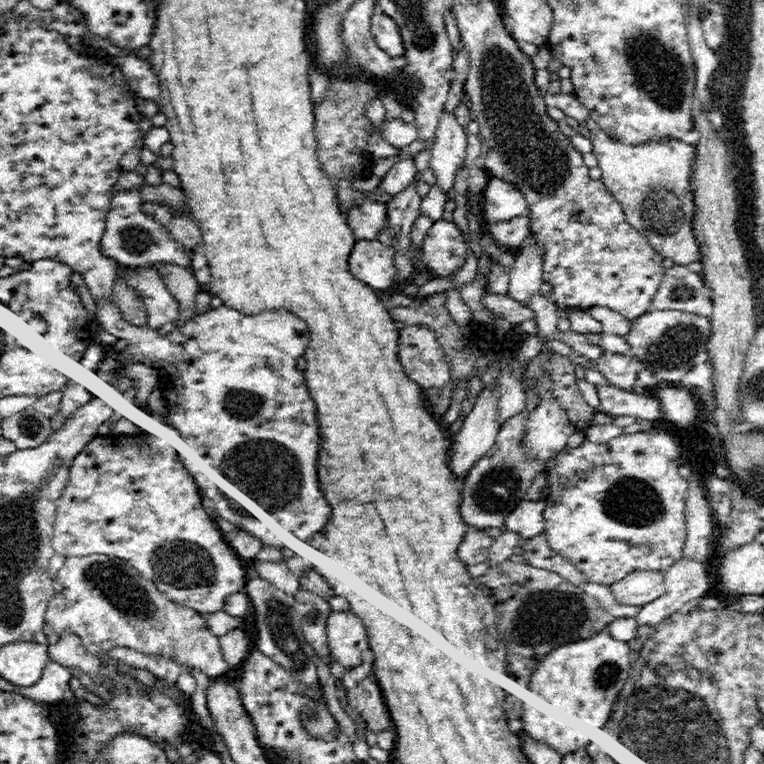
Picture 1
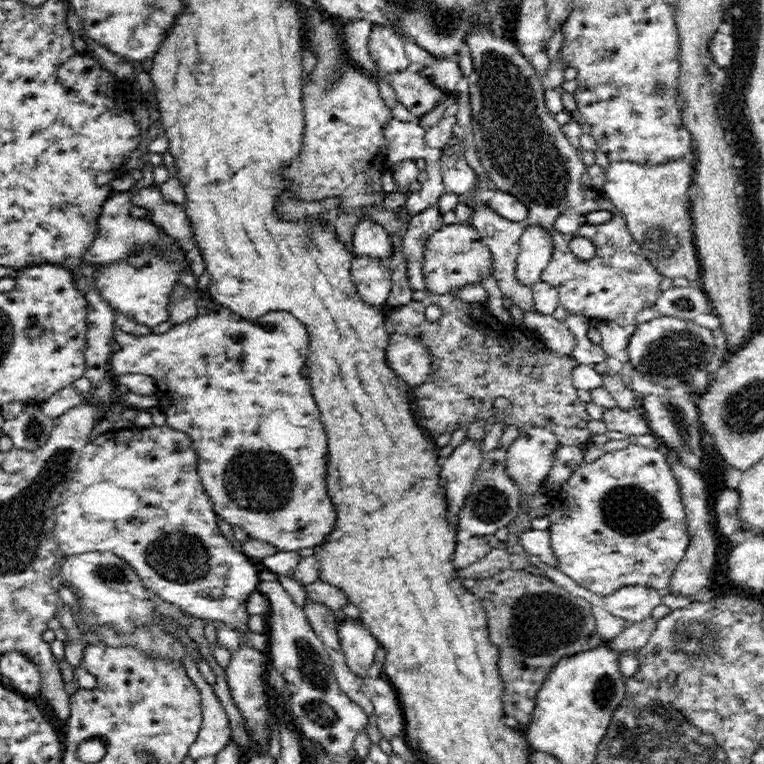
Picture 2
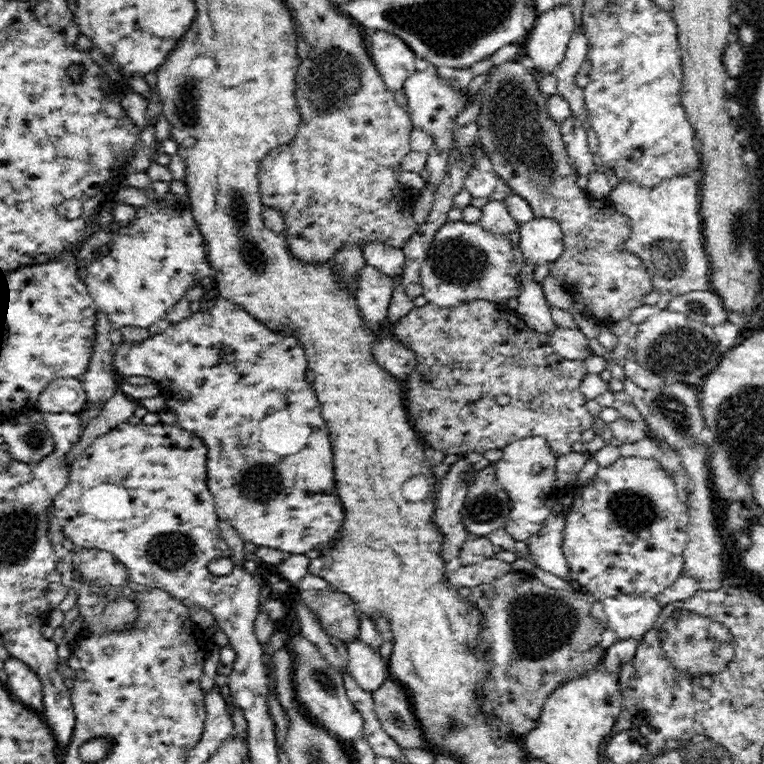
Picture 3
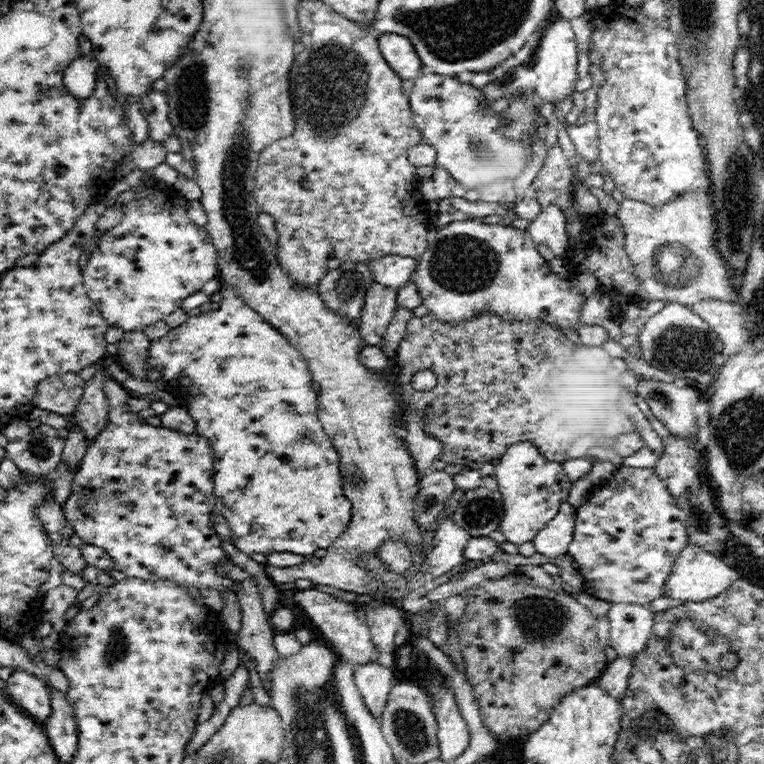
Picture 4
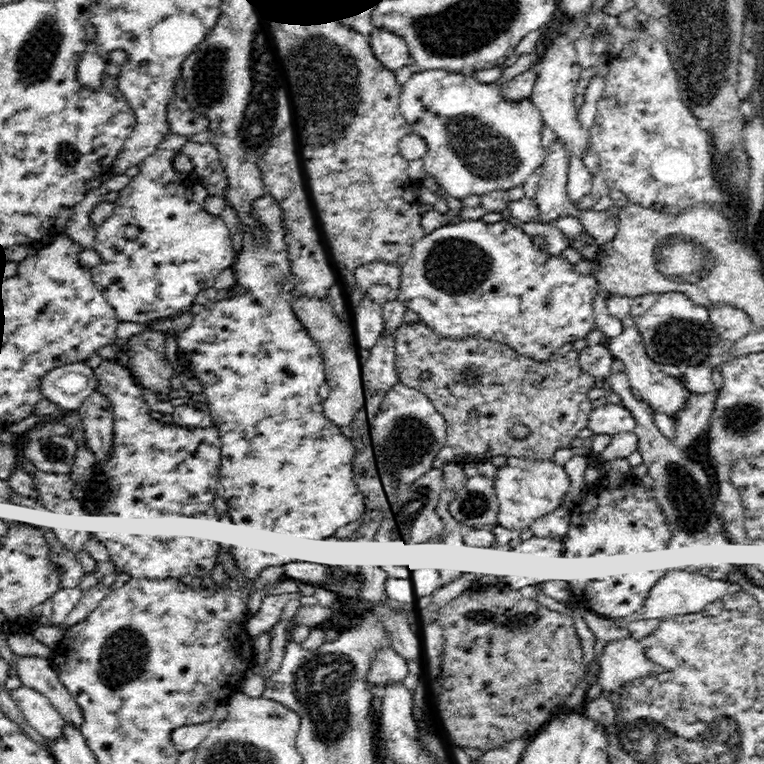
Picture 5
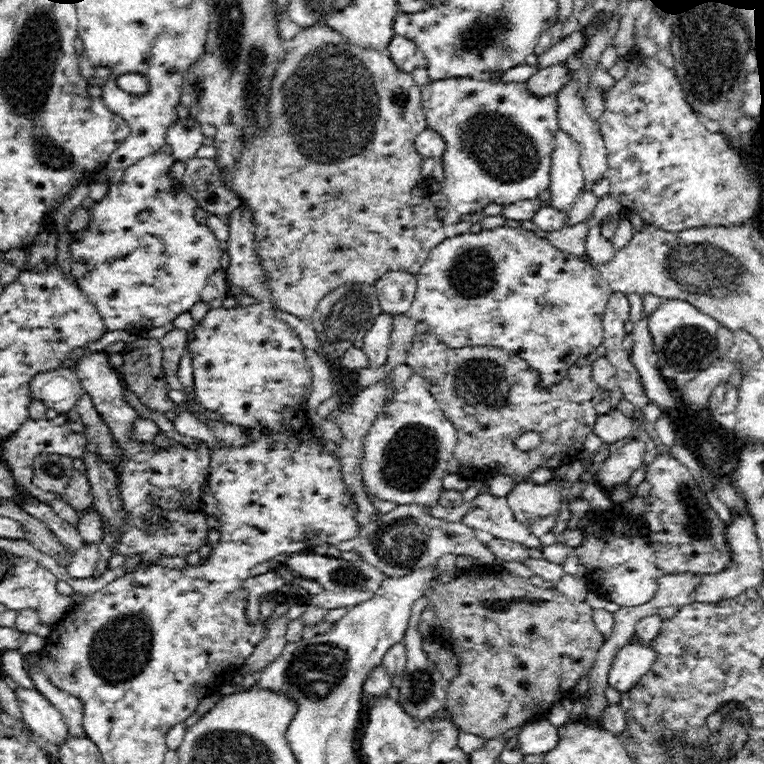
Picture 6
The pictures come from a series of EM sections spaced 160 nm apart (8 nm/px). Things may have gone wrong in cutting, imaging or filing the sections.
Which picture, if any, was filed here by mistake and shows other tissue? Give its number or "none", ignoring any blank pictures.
none

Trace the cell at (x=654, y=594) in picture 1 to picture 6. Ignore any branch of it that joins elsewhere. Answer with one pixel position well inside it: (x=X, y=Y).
(x=635, y=659)

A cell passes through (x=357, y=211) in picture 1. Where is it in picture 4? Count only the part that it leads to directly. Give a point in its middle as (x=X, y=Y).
(x=393, y=272)

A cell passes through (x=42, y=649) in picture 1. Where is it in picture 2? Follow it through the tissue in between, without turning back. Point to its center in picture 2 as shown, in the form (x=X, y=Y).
(x=25, y=676)

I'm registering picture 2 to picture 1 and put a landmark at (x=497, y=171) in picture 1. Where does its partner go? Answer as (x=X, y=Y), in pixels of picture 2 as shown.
(x=493, y=177)

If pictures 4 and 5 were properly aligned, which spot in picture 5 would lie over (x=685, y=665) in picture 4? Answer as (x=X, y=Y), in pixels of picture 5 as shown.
(x=675, y=674)

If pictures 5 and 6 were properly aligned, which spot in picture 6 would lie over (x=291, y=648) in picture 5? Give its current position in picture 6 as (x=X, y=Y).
(x=279, y=642)

